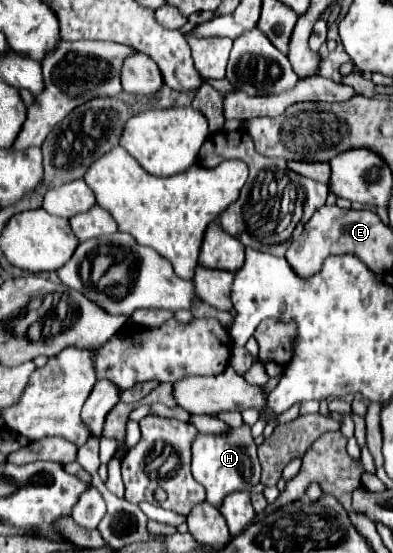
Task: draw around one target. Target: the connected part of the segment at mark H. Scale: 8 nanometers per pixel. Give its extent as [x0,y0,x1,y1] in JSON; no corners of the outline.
[192,425,260,509]

